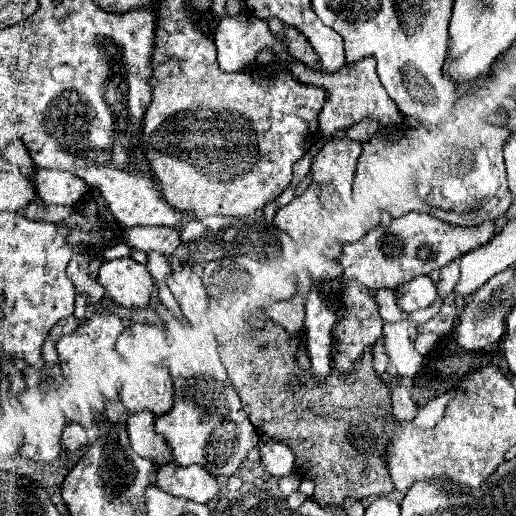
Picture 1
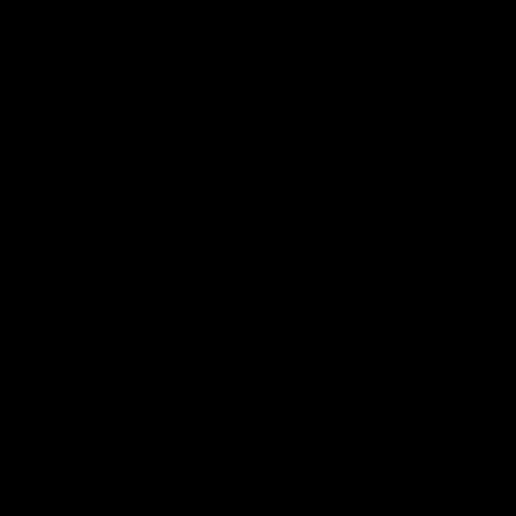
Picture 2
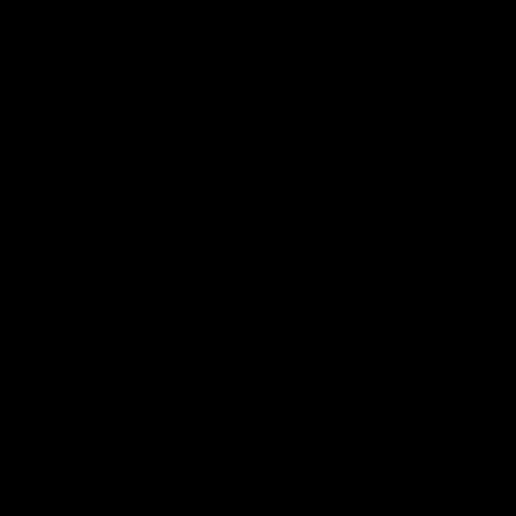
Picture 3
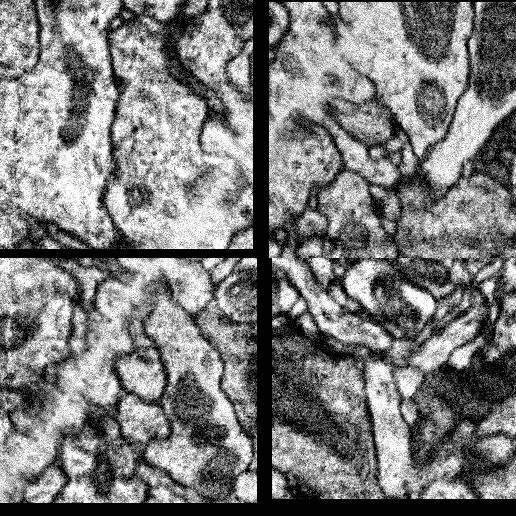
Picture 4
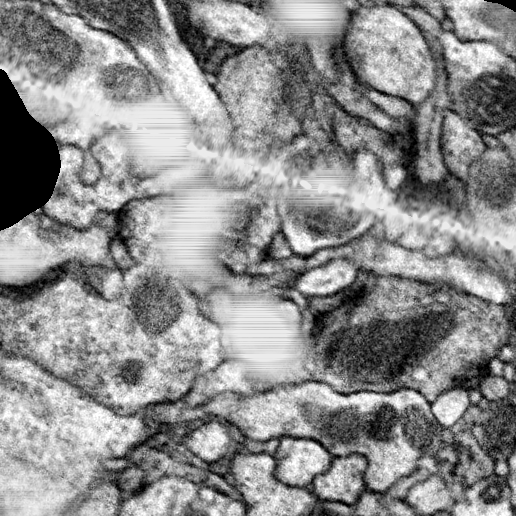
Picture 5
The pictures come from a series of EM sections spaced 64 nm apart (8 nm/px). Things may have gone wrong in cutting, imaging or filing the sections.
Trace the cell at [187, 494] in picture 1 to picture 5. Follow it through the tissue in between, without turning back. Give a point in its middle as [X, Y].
[427, 498]

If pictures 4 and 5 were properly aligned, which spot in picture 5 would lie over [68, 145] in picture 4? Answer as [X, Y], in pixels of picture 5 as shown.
[51, 415]

